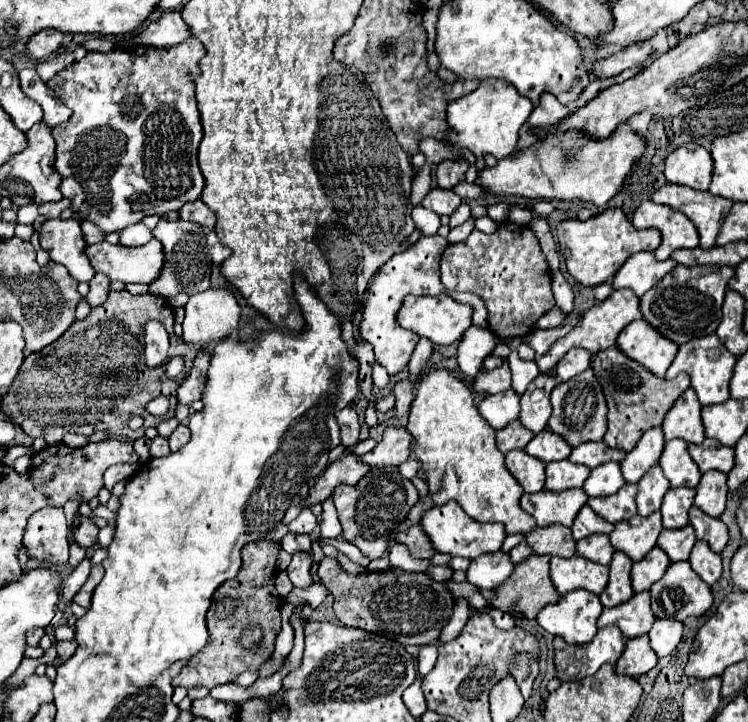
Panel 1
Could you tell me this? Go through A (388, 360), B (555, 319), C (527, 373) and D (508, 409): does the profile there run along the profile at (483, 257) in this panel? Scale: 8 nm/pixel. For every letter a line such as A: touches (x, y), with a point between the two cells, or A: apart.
A: touches (439, 269)
B: touches (541, 316)
C: touches (513, 338)
D: apart

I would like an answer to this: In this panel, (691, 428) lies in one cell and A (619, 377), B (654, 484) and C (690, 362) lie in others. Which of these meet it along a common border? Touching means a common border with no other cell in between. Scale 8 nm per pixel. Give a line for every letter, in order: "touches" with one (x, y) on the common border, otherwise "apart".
A: touches (673, 404)
B: apart
C: touches (696, 395)

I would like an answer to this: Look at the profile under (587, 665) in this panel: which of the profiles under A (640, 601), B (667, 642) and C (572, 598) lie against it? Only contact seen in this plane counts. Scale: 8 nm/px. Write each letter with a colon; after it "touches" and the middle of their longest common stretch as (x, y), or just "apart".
A: touches (618, 629)
B: apart
C: touches (576, 644)

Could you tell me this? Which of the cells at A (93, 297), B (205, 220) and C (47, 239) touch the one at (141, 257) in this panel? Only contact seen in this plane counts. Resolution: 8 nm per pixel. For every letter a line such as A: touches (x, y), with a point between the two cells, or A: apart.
A: touches (105, 274)
B: apart
C: touches (88, 260)

